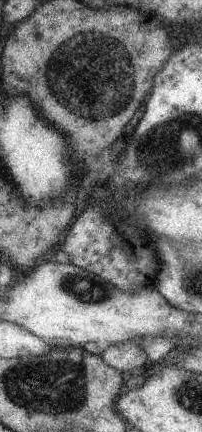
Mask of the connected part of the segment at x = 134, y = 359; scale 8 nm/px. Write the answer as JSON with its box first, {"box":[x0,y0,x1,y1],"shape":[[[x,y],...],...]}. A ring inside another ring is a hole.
{"box":[101,338,148,372],"shape":[[[137,338],[118,345],[104,346],[101,348],[101,357],[105,360],[106,365],[119,372],[138,369],[140,366],[145,367],[148,360],[141,349],[141,340],[142,338]]]}

